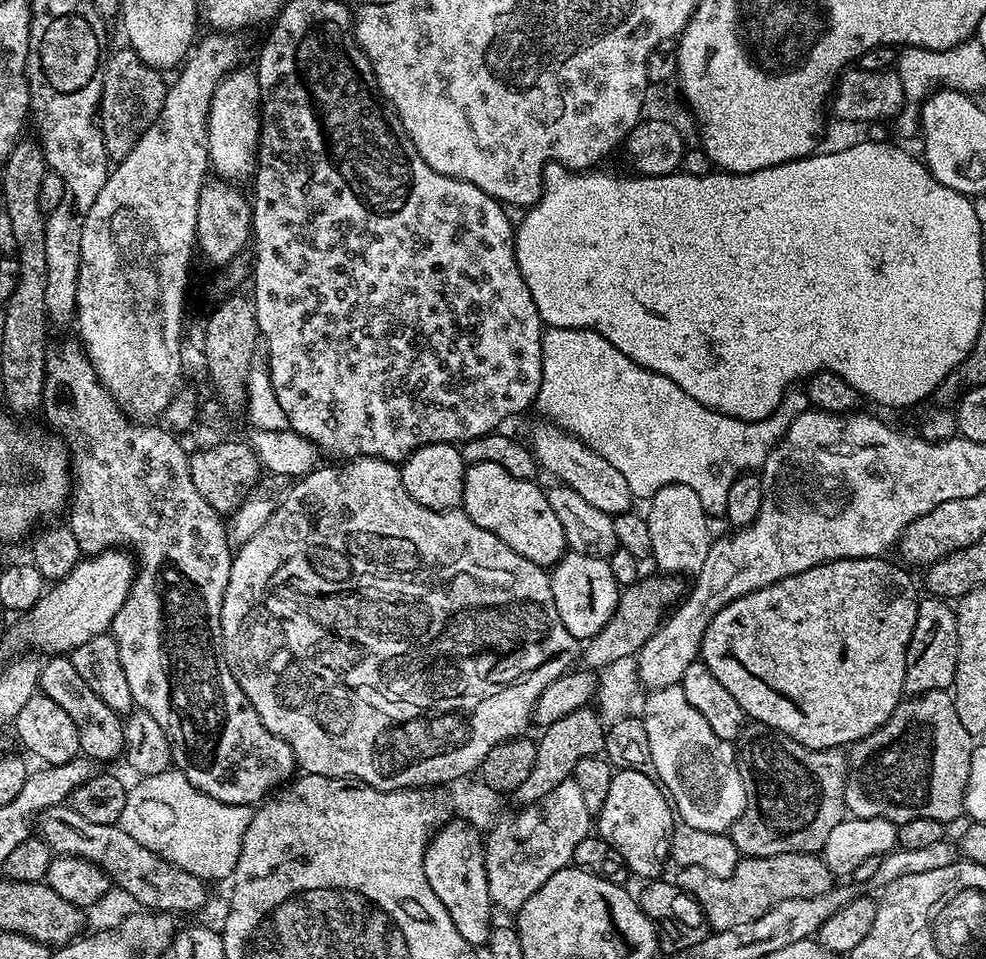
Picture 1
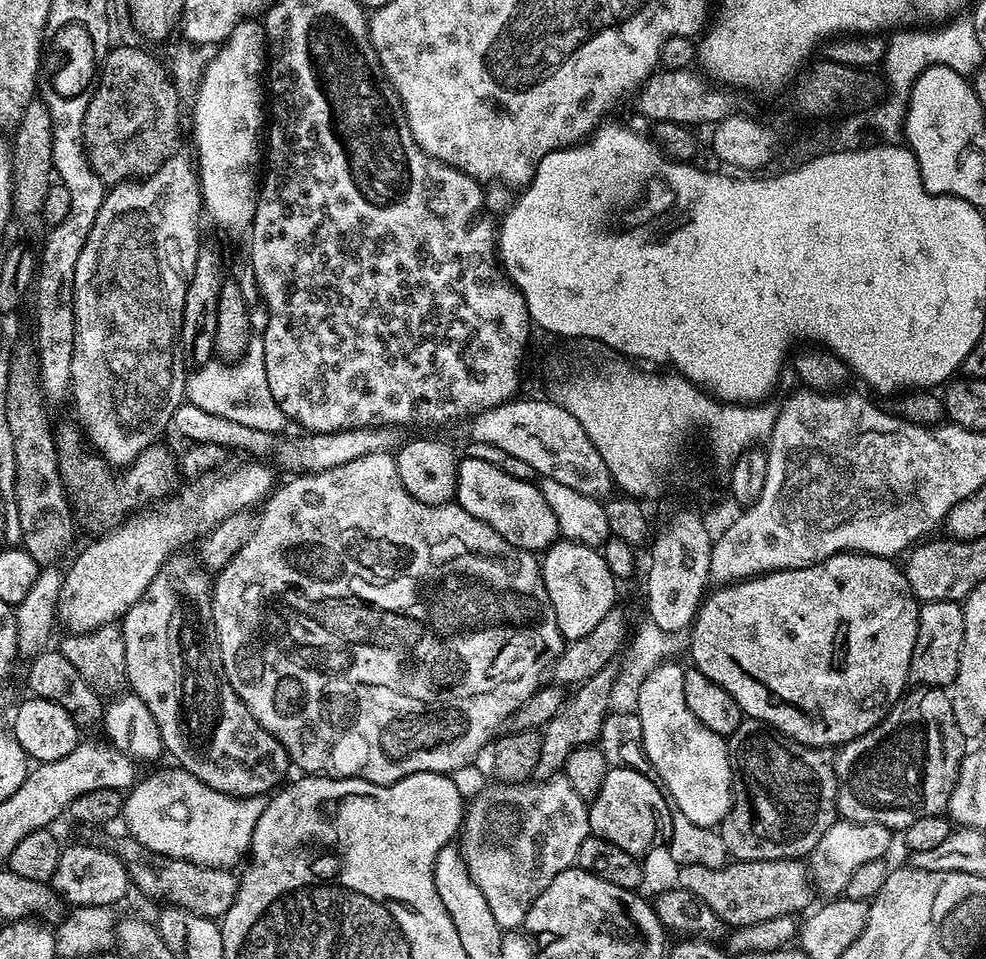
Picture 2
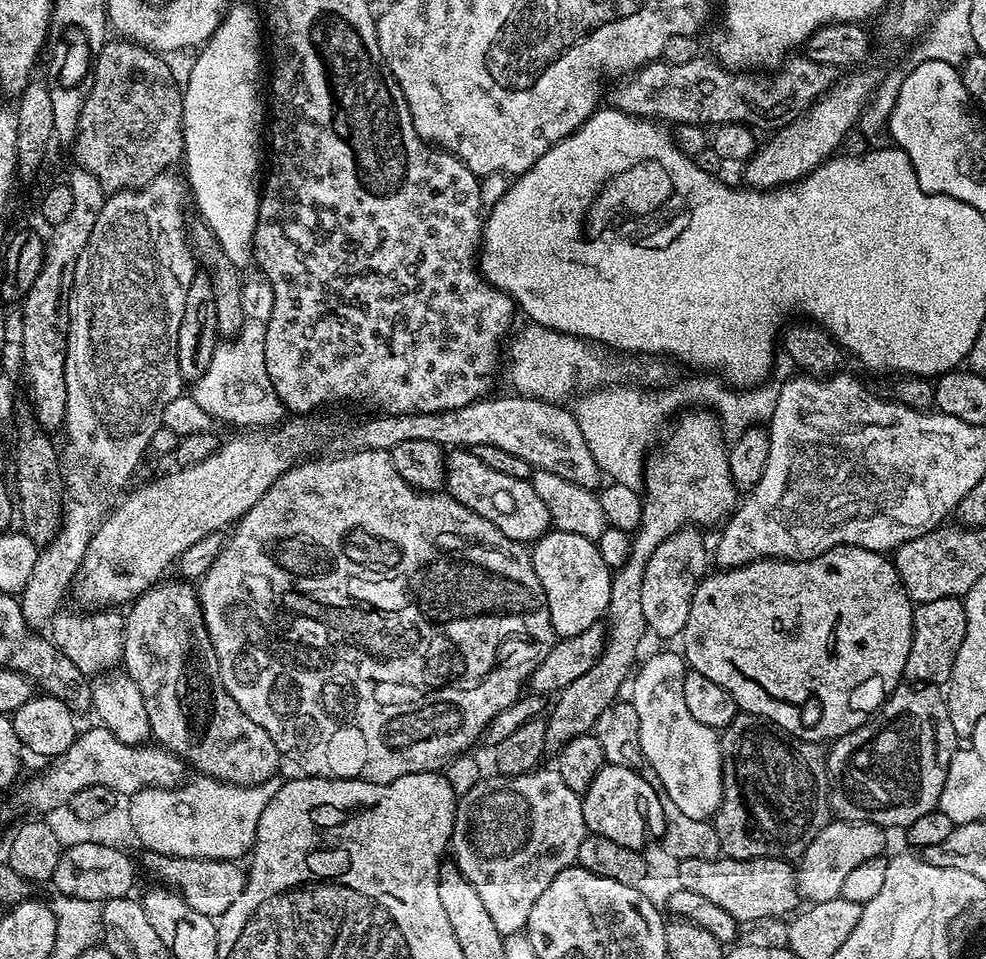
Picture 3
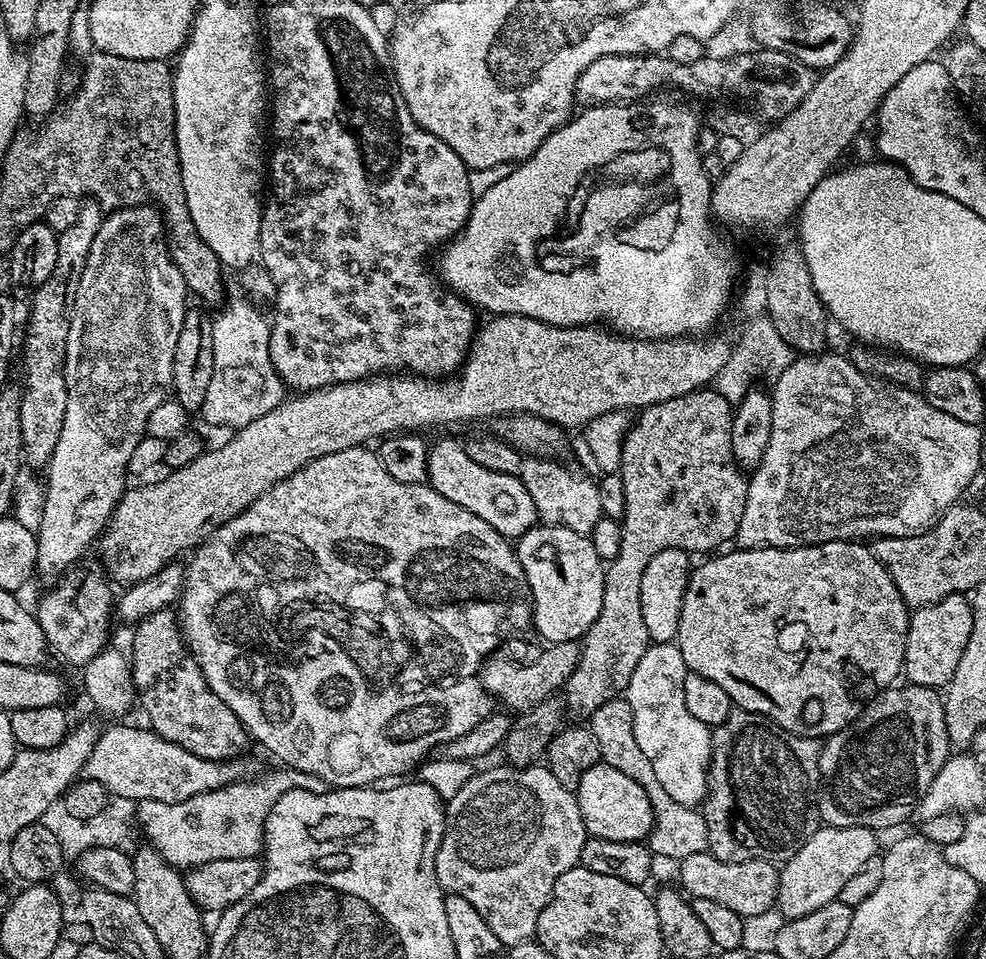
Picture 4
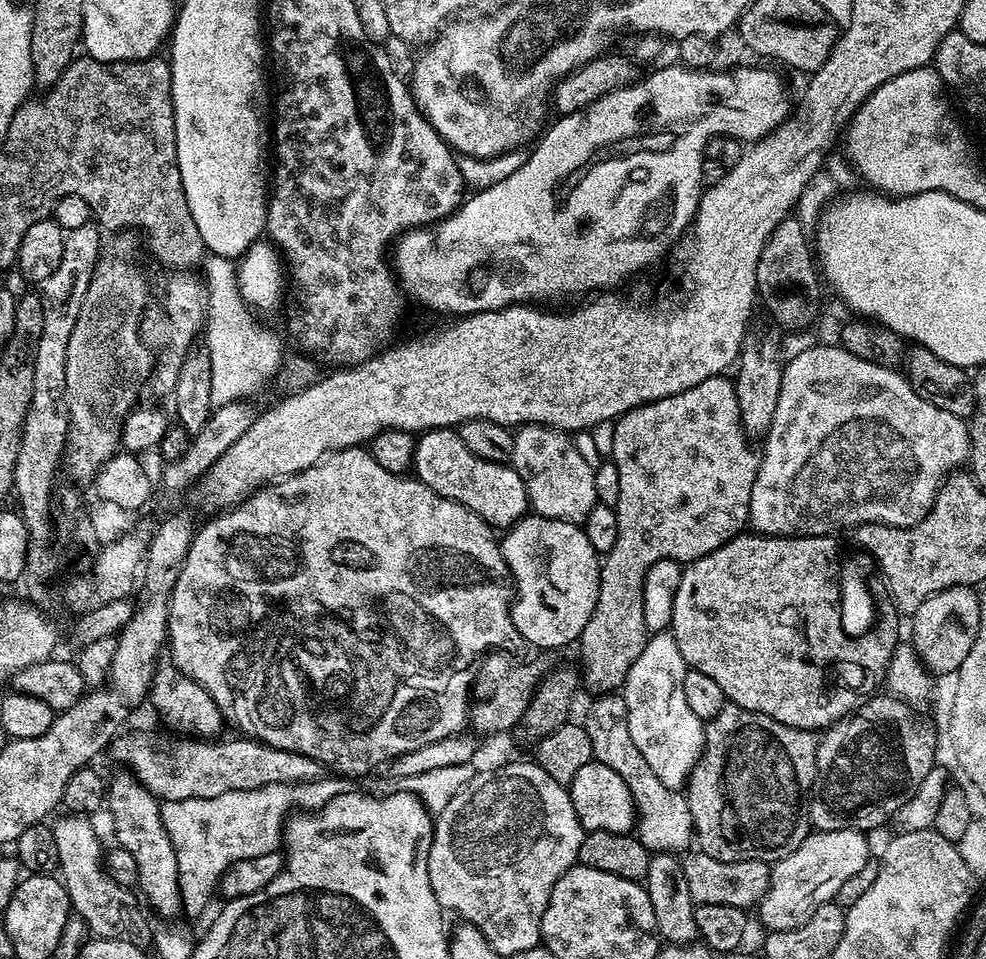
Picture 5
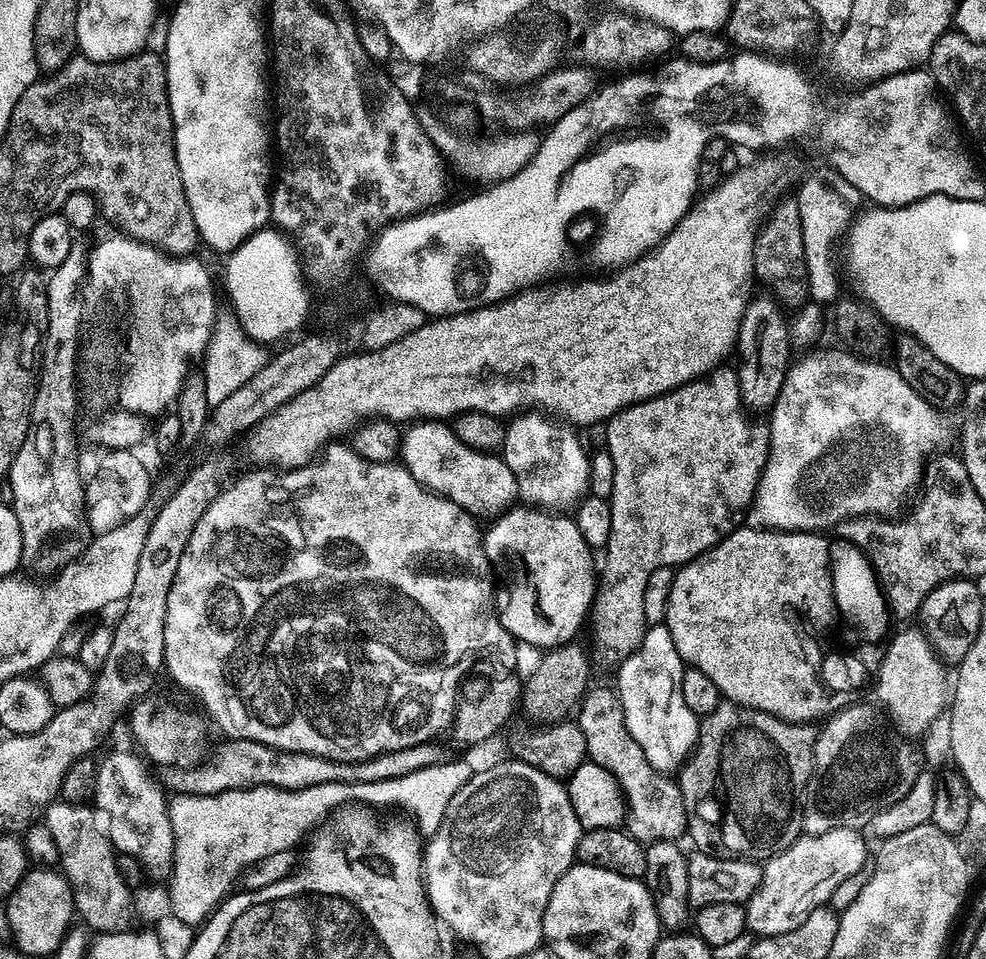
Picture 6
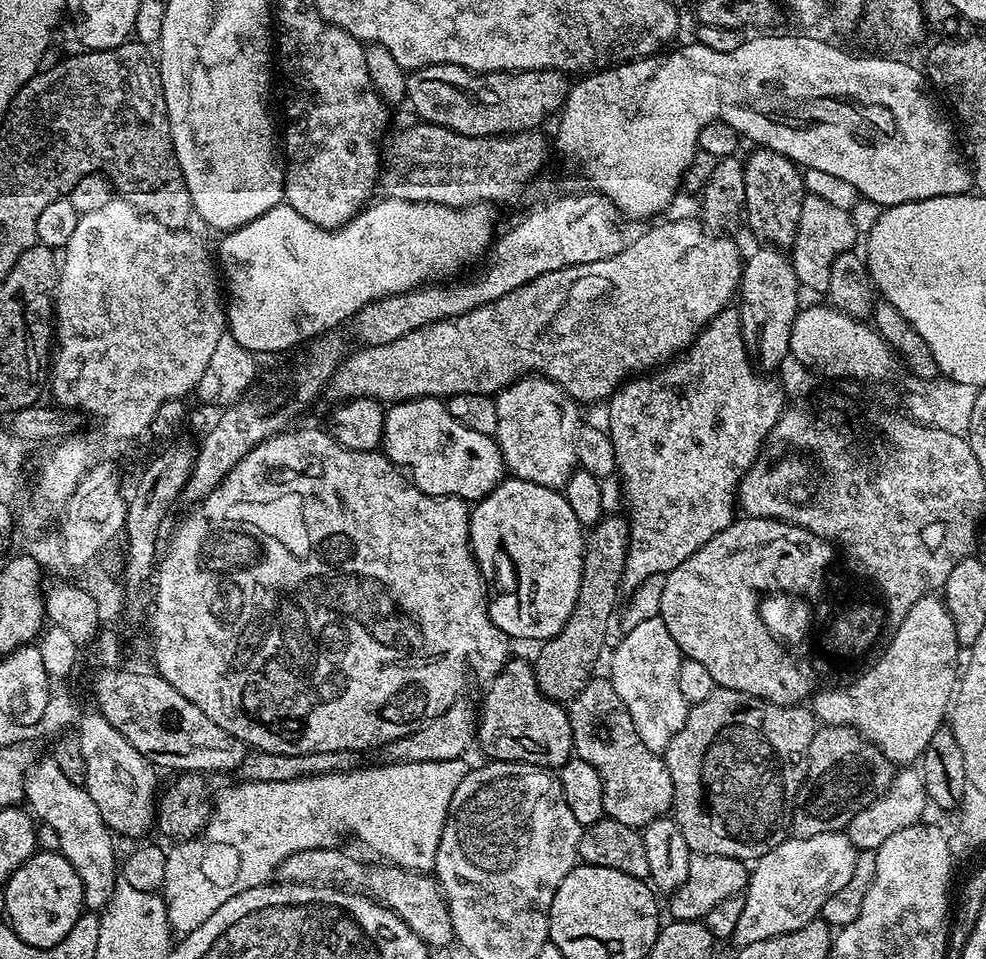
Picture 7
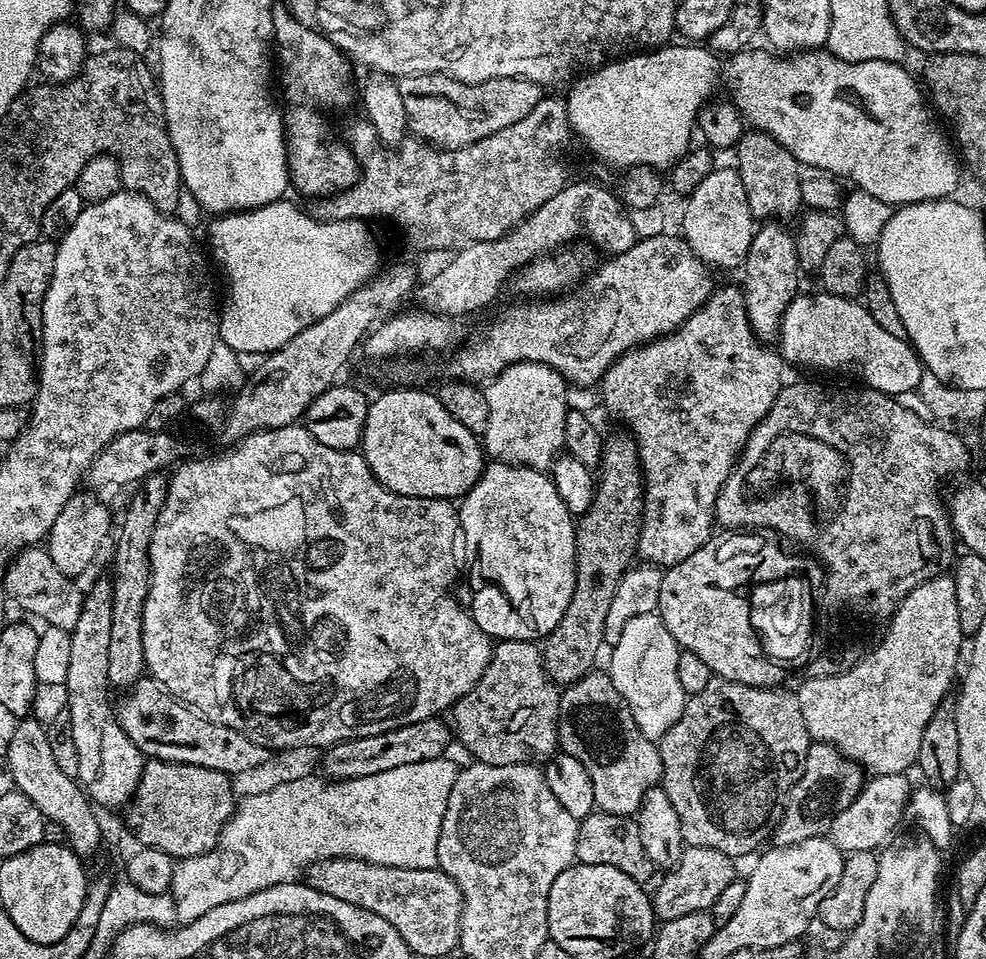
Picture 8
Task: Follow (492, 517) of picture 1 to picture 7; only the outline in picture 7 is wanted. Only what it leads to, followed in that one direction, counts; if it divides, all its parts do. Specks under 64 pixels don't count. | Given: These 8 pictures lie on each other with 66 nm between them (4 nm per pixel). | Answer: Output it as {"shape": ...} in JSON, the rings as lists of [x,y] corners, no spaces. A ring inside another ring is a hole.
{"shape":[[[423,396],[391,405],[384,414],[382,451],[397,468],[406,473],[414,487],[431,496],[457,496],[459,500],[475,502],[495,490],[506,476],[504,459],[495,439],[462,426],[462,422],[449,414],[447,403],[440,398]]]}

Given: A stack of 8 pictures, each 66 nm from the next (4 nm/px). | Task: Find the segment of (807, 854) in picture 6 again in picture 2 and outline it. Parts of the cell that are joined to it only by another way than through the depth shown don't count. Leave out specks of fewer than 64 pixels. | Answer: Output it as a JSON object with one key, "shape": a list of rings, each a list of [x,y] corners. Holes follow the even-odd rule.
{"shape":[[[837,819],[836,823],[818,838],[818,846],[810,854],[810,875],[815,887],[825,892],[825,897],[832,898],[843,893],[846,882],[850,882],[854,870],[858,866],[866,866],[866,862],[883,860],[892,848],[893,829],[881,824],[859,824],[853,820]]]}

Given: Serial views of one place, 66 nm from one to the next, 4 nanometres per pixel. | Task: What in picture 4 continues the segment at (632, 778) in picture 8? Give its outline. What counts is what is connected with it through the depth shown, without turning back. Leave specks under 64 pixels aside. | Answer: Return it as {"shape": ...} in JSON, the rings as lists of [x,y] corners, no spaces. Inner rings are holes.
{"shape":[[[617,698],[598,706],[590,717],[590,727],[594,738],[598,738],[598,750],[603,763],[614,766],[614,770],[622,770],[622,774],[630,774],[646,790],[652,807],[652,832],[648,835],[647,845],[653,857],[665,856],[668,860],[679,862],[690,858],[690,854],[708,851],[708,831],[703,811],[682,806],[682,802],[674,802],[662,782],[654,775],[654,766],[646,754],[642,754],[638,746],[638,738],[634,734],[634,714],[630,710],[630,702],[626,698]]]}

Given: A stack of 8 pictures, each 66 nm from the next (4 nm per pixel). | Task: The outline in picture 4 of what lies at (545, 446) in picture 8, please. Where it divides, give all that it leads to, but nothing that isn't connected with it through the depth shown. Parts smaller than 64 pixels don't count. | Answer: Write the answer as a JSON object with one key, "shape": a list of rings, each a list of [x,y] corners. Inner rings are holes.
{"shape":[[[531,454],[521,459],[519,478],[522,486],[526,486],[526,491],[530,493],[530,498],[534,498],[536,515],[545,525],[557,524],[566,530],[574,530],[574,534],[591,537],[594,526],[598,526],[604,515],[595,479],[571,472],[566,465],[559,464],[556,458]]]}

